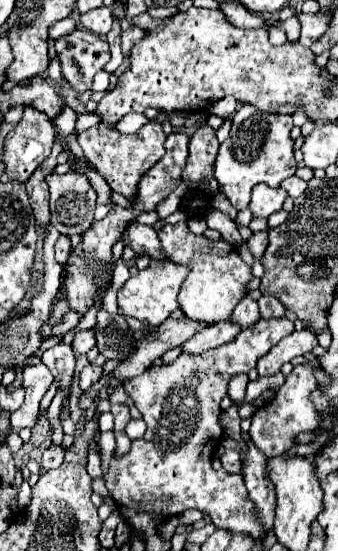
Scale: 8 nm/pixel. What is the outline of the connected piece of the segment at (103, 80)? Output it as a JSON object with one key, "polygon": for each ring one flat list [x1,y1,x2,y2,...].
{"polygon":[[101,70,98,72,93,80,93,84,91,86,91,91,93,92,105,92,110,84,110,73]]}

